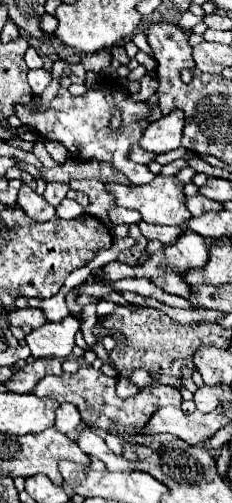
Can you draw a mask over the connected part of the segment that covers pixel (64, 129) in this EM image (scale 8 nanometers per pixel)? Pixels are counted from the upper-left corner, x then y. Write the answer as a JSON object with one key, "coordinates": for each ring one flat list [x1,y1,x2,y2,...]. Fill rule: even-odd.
{"coordinates":[[108,80,100,88,88,90,84,96,70,96,66,88,58,90,58,96,52,100,50,108,46,112,36,112,40,104,40,98,34,96,34,100,26,106,16,106,16,116,22,120,22,124,32,126,42,138,56,140,66,146,72,158,80,160,100,160,108,162,116,170,120,170,134,185,147,184,154,180,154,174,148,166,136,164,128,158,132,140,130,138,142,138,144,130,150,124,152,106,142,100,134,100,122,86,114,84,114,80],[114,110,122,112,122,128,118,132,112,132,108,128,110,116]]}

